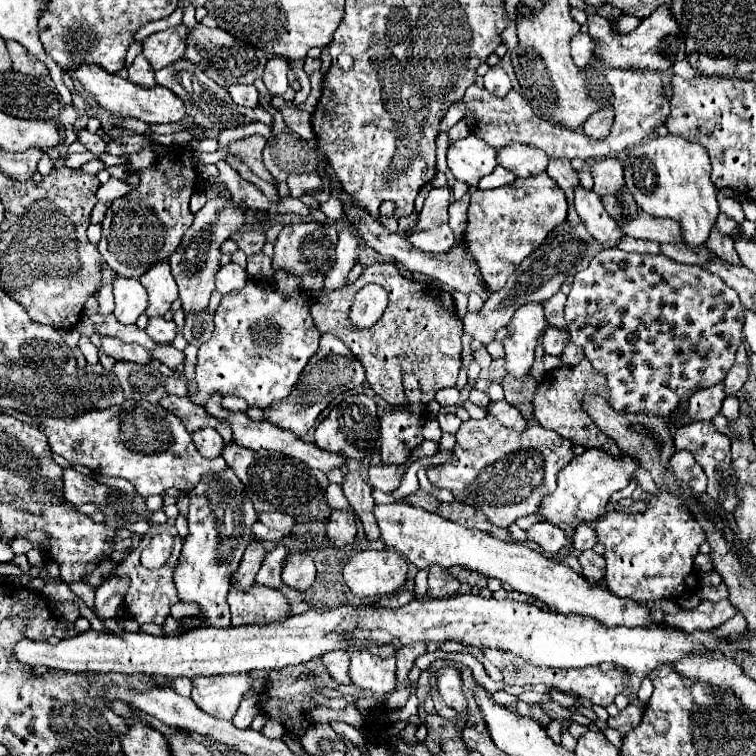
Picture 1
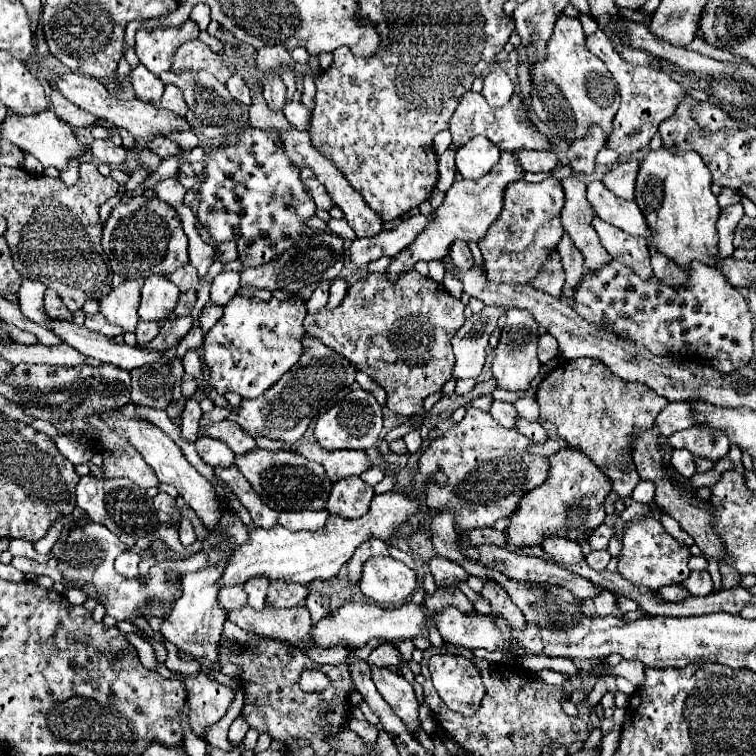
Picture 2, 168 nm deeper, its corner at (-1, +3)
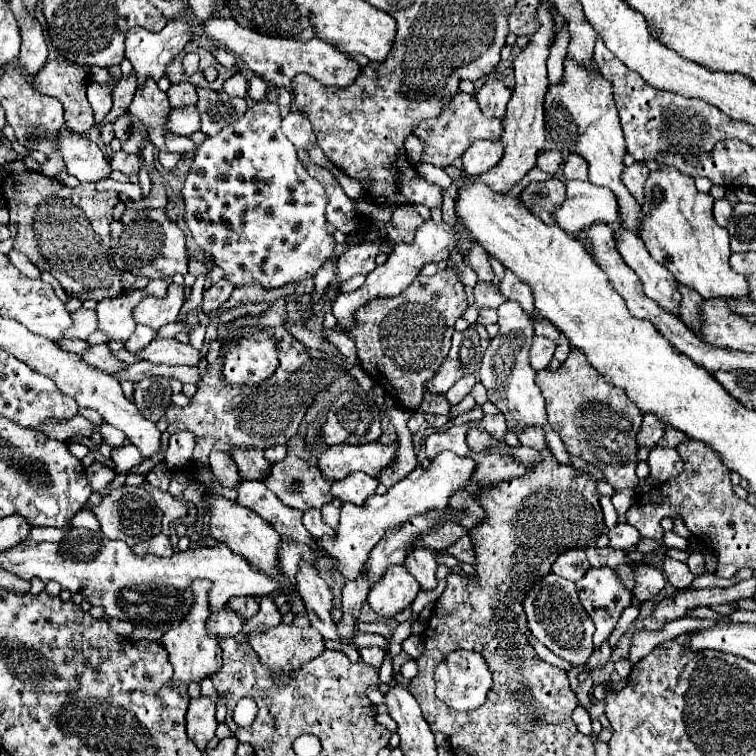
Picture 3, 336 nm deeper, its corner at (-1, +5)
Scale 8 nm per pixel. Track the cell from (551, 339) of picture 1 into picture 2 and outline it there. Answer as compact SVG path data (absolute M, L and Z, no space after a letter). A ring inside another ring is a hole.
M549 333L539 337L539 349L537 349L537 357L541 365L547 365L549 361L553 361L557 357L557 339Z

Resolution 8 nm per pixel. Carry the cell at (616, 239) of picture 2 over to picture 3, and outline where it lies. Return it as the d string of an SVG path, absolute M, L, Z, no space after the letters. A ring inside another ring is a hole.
M619 227L615 231L615 245L623 261L639 275L645 295L657 301L665 311L677 315L681 301L677 281L661 263L653 261L641 237L637 237L637 233L631 229Z

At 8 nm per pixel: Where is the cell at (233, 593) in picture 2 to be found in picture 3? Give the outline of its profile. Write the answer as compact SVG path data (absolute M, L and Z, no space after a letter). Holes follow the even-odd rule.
M229 605L211 611L209 617L209 633L217 633L221 635L235 635L243 629L245 619L241 617L241 613L235 613L229 609Z

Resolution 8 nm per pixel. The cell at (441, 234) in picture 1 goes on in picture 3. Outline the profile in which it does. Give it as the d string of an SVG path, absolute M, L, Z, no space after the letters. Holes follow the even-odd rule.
M475 245L473 249L467 251L467 265L479 275L479 281L491 281L493 279L493 269L491 269L487 253L481 245Z

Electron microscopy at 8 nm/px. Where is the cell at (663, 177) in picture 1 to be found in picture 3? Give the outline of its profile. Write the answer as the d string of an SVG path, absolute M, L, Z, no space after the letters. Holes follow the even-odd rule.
M673 165L659 167L645 181L645 203L639 237L655 261L665 265L679 283L695 289L705 297L741 297L747 295L747 279L733 273L729 265L729 233L713 217L713 197L695 189L695 179Z

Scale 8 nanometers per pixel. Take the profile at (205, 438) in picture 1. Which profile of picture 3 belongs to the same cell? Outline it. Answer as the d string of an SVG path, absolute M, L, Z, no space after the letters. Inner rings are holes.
M213 451L209 455L209 467L215 473L215 477L223 483L223 487L235 487L239 481L239 471L235 461L225 451Z

